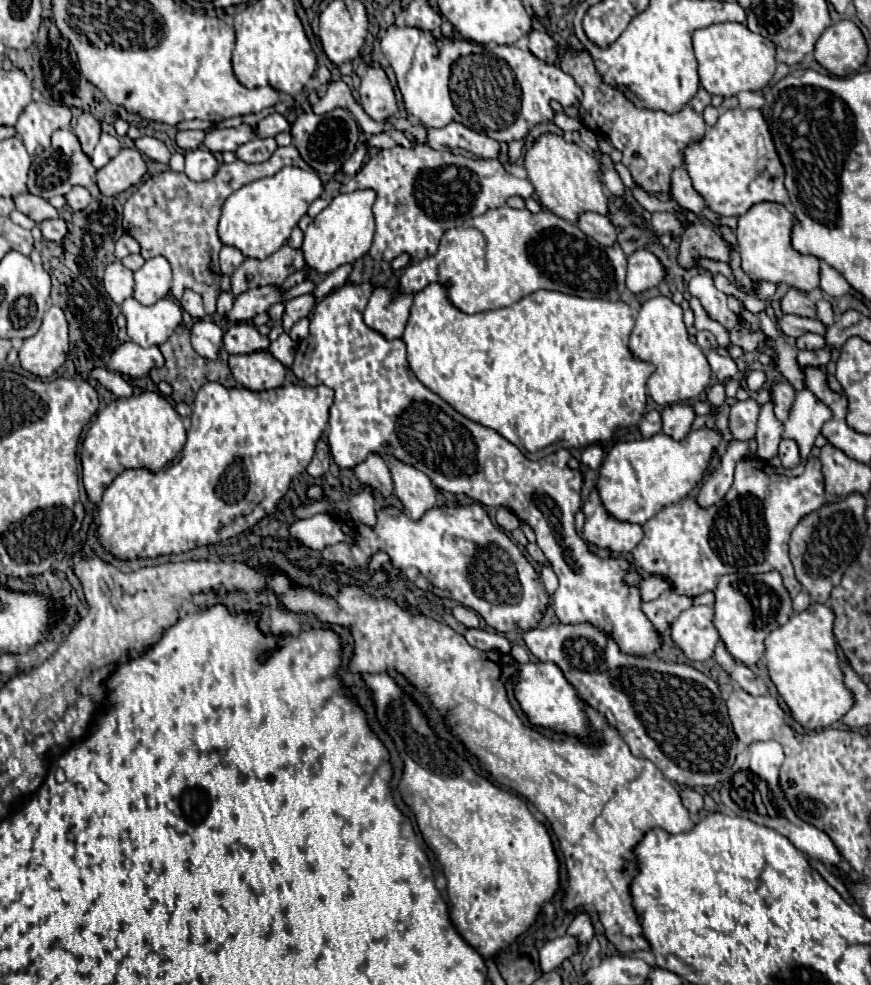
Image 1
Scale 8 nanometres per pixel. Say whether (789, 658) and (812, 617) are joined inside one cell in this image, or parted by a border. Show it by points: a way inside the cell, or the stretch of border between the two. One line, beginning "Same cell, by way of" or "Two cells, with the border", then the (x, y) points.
Same cell, by way of (800, 640)

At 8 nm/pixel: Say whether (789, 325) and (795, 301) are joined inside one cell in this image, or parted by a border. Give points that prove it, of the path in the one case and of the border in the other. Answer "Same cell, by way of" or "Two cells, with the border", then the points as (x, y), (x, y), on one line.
Two cells, with the border (782, 315), (797, 315), (805, 318), (816, 319)

